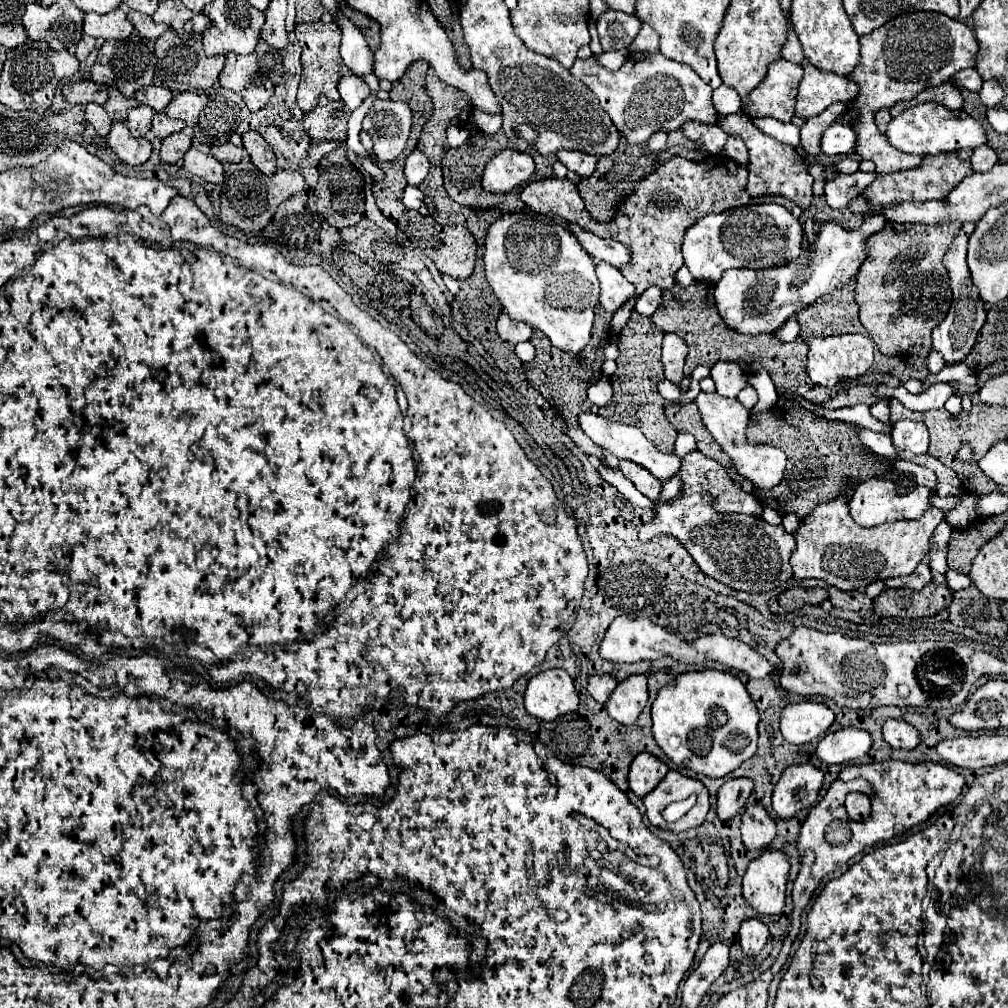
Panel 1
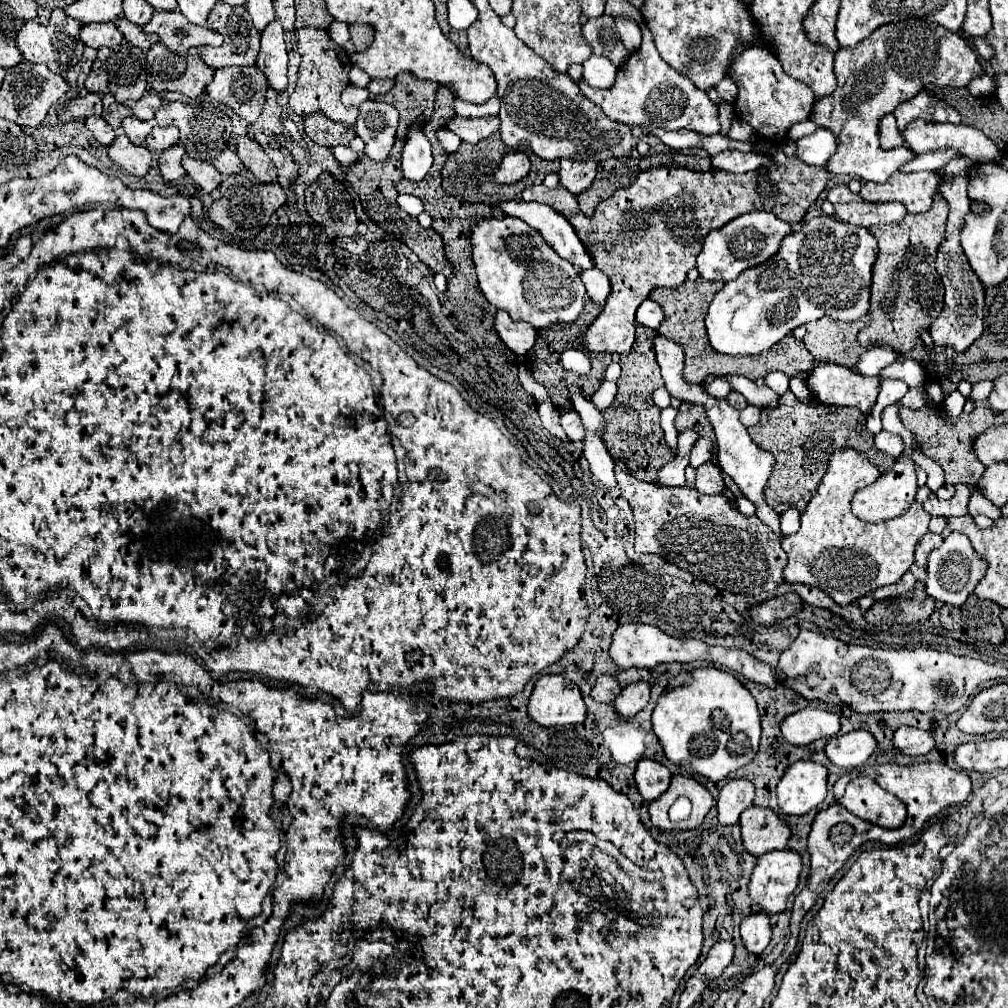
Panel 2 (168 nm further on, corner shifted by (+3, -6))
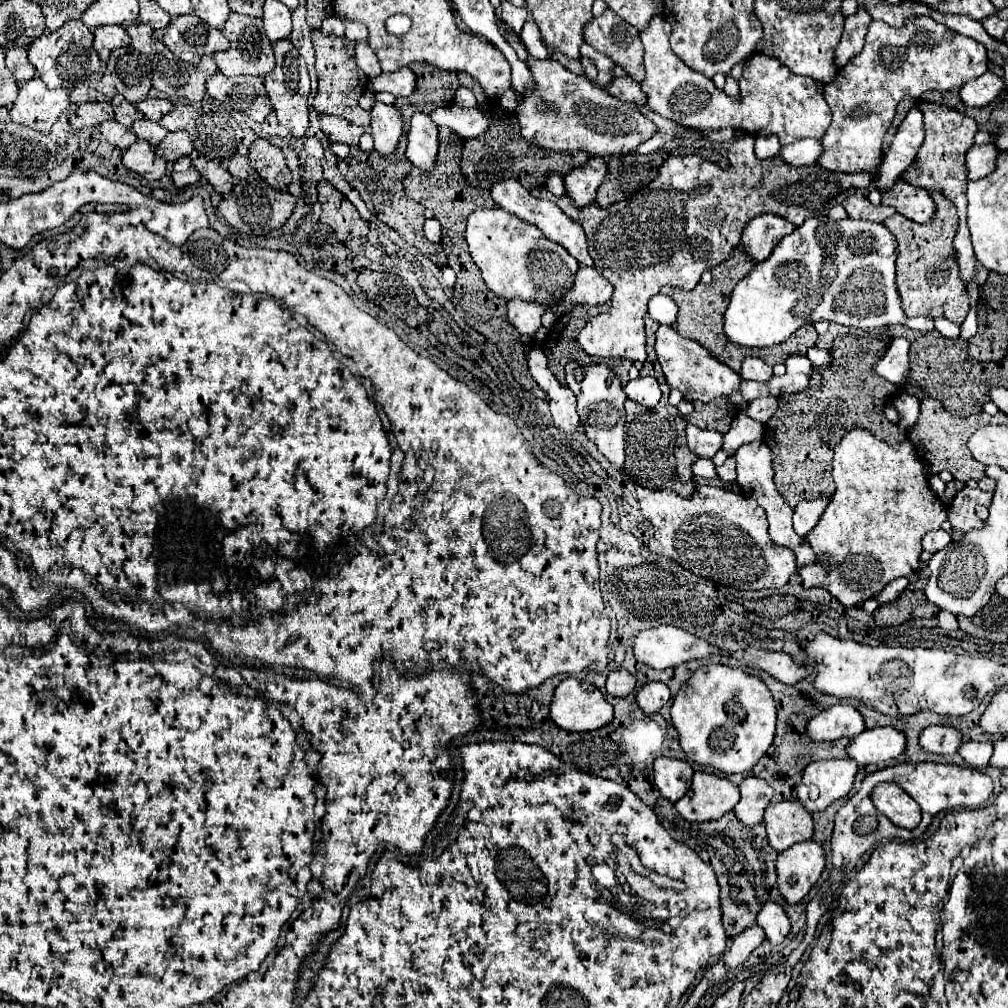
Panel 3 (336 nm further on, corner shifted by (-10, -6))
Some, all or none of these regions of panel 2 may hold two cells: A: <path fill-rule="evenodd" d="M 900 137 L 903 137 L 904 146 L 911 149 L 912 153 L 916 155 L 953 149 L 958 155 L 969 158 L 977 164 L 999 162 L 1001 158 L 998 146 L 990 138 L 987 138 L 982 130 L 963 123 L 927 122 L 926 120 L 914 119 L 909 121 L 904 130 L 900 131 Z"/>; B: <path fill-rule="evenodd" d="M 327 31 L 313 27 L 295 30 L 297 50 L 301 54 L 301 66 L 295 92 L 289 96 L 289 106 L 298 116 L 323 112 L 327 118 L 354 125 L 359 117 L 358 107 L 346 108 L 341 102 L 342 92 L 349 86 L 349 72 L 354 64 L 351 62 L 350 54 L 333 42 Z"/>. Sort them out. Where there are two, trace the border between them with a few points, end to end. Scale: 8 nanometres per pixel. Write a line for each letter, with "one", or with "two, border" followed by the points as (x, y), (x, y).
A: one
B: one

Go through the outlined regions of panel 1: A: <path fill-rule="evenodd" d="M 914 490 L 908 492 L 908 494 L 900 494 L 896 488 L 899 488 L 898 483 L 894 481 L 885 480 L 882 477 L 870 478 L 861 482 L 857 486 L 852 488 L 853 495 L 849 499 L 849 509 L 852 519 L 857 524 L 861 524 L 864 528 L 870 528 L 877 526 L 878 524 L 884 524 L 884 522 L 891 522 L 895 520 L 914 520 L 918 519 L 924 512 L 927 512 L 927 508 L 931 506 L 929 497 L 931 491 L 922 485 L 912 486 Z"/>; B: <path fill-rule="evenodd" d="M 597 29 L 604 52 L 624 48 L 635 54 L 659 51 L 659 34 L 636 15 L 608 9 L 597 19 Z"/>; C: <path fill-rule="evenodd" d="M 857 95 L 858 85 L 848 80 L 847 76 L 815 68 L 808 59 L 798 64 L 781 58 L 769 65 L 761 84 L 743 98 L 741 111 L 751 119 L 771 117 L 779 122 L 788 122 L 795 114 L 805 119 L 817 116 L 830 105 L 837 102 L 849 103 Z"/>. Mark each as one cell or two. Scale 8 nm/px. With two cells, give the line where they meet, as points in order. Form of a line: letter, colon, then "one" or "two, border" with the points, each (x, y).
A: one
B: two, border (641, 21), (636, 36), (631, 41), (629, 47)
C: two, border (801, 64), (803, 72), (794, 104), (795, 113)

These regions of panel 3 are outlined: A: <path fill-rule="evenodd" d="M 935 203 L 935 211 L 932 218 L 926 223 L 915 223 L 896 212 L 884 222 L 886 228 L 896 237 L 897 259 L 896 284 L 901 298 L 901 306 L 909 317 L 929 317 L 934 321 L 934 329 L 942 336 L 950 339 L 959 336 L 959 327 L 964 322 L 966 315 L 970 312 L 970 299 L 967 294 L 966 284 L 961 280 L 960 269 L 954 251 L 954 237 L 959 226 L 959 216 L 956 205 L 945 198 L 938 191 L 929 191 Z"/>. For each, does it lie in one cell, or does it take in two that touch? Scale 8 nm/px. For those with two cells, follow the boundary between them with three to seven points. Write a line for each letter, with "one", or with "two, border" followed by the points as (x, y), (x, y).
A: two, border (933, 319), (938, 316), (946, 317), (958, 327)

